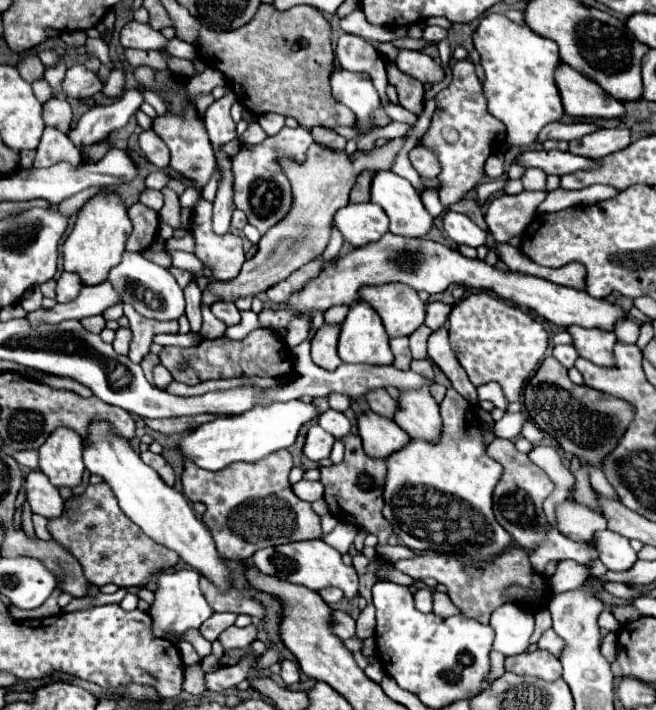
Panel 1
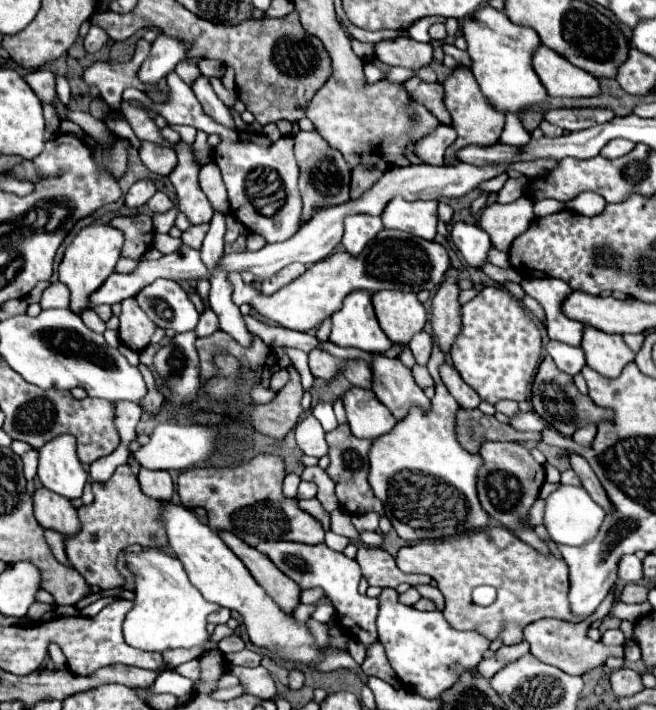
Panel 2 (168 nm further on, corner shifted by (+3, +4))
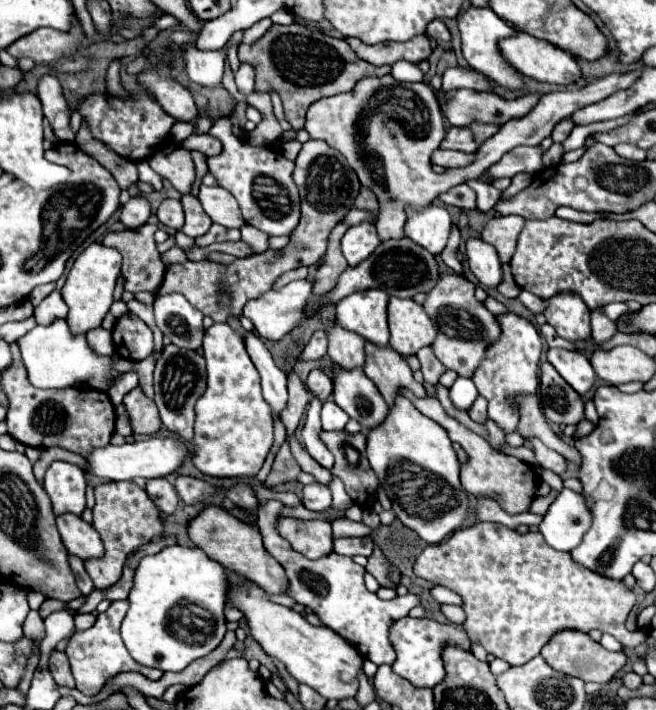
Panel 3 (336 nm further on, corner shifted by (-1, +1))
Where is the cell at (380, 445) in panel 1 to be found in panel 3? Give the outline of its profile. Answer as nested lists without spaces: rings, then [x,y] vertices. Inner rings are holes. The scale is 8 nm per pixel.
[[[335,368],[333,372],[335,404],[341,406],[349,418],[357,420],[363,430],[381,426],[389,414],[389,406],[385,404],[377,386],[365,376],[365,372],[341,368]]]

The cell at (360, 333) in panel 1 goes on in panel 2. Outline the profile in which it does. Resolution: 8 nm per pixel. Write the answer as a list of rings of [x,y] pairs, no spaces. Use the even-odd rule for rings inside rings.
[[[353,291],[351,295],[347,295],[343,299],[343,307],[331,315],[331,325],[333,325],[333,331],[331,331],[329,341],[335,345],[357,347],[367,353],[385,353],[391,347],[391,341],[385,337],[385,333],[381,331],[377,323],[369,291]]]

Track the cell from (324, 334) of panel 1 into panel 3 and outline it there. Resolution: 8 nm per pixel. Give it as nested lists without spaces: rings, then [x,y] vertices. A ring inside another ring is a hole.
[[[311,370],[309,376],[307,376],[307,388],[315,396],[319,396],[321,400],[325,400],[333,392],[333,380],[323,370]]]

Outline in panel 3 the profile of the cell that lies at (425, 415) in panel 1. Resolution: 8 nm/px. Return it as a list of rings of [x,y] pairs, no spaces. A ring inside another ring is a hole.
[[[369,342],[365,344],[365,352],[367,364],[363,372],[373,380],[373,384],[379,388],[389,406],[395,404],[395,398],[401,394],[401,390],[411,390],[417,398],[427,396],[423,384],[415,382],[411,368],[407,366],[401,354],[393,352],[389,346],[369,346]]]

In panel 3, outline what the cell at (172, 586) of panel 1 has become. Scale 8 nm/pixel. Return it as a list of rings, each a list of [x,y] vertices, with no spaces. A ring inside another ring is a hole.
[[[167,546],[161,552],[153,556],[141,558],[135,578],[133,578],[133,588],[129,594],[129,612],[121,624],[121,638],[129,650],[129,654],[145,666],[159,668],[163,672],[167,670],[183,670],[189,662],[209,654],[211,650],[217,648],[225,634],[225,568],[211,560],[201,548],[185,548],[185,546]]]

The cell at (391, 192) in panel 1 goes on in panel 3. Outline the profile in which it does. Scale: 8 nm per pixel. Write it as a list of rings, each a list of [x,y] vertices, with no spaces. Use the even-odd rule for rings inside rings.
[[[429,204],[425,208],[413,210],[405,208],[407,222],[405,222],[405,236],[409,236],[413,242],[425,246],[431,254],[441,254],[441,250],[447,244],[449,228],[451,228],[451,216],[443,206]]]

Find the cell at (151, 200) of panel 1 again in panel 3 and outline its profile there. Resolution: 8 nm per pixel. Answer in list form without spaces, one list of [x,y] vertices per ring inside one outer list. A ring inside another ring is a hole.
[[[167,198],[161,202],[159,210],[157,210],[157,218],[161,224],[173,228],[173,230],[179,230],[183,226],[183,208],[181,208],[181,202],[179,200],[173,200],[173,198]]]

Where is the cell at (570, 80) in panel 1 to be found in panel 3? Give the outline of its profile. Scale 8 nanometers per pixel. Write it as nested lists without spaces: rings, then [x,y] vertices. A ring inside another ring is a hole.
[[[517,32],[511,38],[505,38],[499,42],[499,48],[503,52],[503,56],[507,58],[507,62],[511,66],[515,66],[521,74],[535,78],[539,82],[547,82],[547,84],[557,84],[557,86],[569,86],[577,80],[581,80],[581,68],[577,66],[575,58],[571,54],[565,54],[563,50],[559,50],[557,46],[545,42],[545,40],[537,40],[529,34],[521,34]]]

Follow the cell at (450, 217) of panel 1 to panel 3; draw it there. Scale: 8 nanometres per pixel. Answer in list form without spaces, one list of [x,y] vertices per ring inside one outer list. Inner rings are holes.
[[[471,236],[465,242],[465,252],[469,268],[477,280],[489,288],[495,288],[501,282],[501,260],[497,250],[493,250],[493,246],[479,236]]]

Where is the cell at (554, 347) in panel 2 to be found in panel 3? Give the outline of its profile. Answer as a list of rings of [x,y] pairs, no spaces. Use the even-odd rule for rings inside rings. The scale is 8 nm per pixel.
[[[549,348],[547,360],[581,396],[585,396],[585,392],[593,386],[595,370],[581,350]]]

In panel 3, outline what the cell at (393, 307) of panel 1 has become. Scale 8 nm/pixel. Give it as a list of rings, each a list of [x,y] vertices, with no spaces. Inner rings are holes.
[[[389,298],[387,304],[387,320],[389,320],[389,346],[403,356],[415,354],[419,348],[433,344],[435,328],[427,312],[415,300]]]

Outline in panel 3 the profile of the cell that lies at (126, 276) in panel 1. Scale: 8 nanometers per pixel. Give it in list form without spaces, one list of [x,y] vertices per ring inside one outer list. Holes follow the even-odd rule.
[[[159,294],[153,302],[153,314],[159,330],[169,338],[169,342],[191,350],[201,346],[205,334],[201,324],[203,314],[191,306],[183,294]]]

